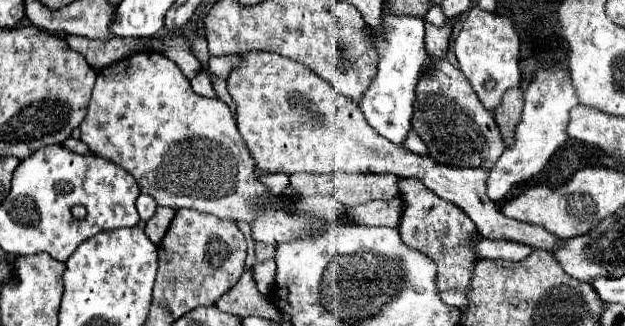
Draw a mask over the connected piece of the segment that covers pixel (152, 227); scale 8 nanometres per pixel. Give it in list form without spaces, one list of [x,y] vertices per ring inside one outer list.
[[[158,206],[156,214],[146,222],[146,228],[144,228],[146,236],[148,236],[154,244],[158,244],[158,242],[162,240],[162,236],[166,234],[166,230],[168,230],[172,218],[174,218],[174,210],[164,208],[164,206]]]

